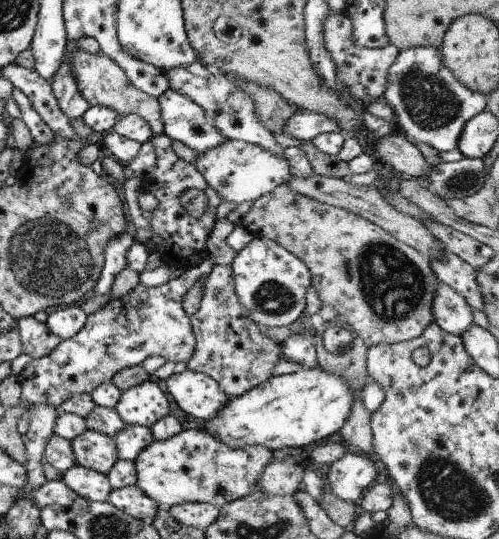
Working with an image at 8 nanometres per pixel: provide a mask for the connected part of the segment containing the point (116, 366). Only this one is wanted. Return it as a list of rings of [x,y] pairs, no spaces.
[[[203,257],[202,261],[181,276],[171,278],[157,288],[136,284],[126,296],[112,298],[107,304],[86,316],[83,328],[67,340],[61,340],[51,354],[33,359],[17,377],[20,400],[28,406],[49,404],[58,407],[67,396],[90,392],[100,384],[107,383],[123,368],[139,365],[147,356],[161,356],[166,361],[186,363],[195,350],[195,336],[189,316],[181,302],[187,290],[213,270],[213,262]]]

